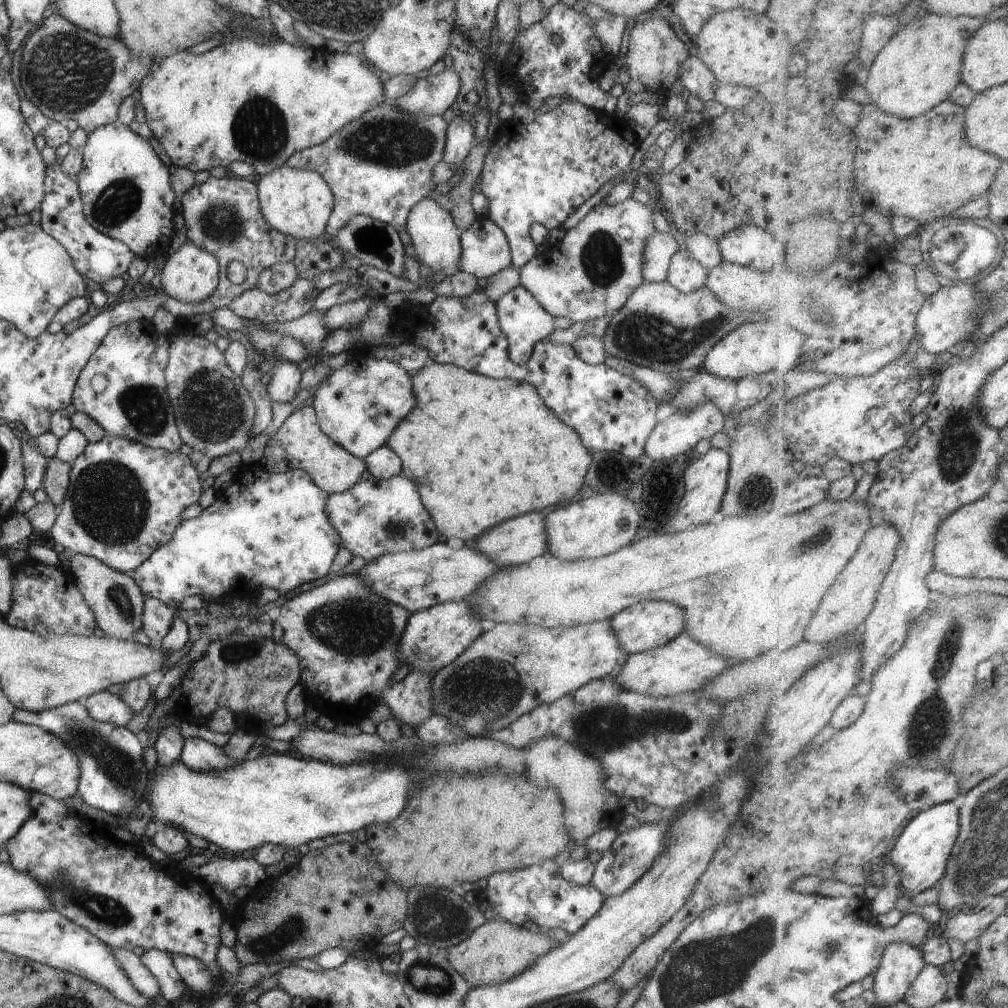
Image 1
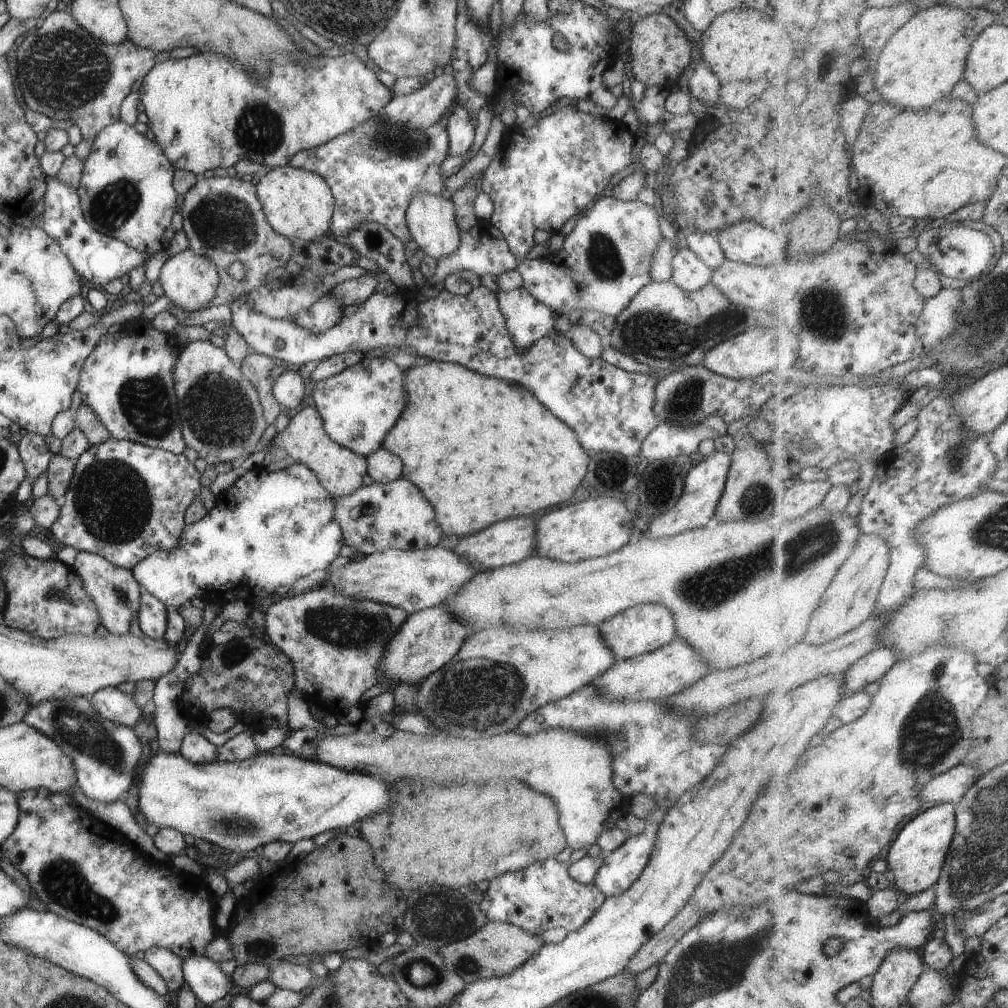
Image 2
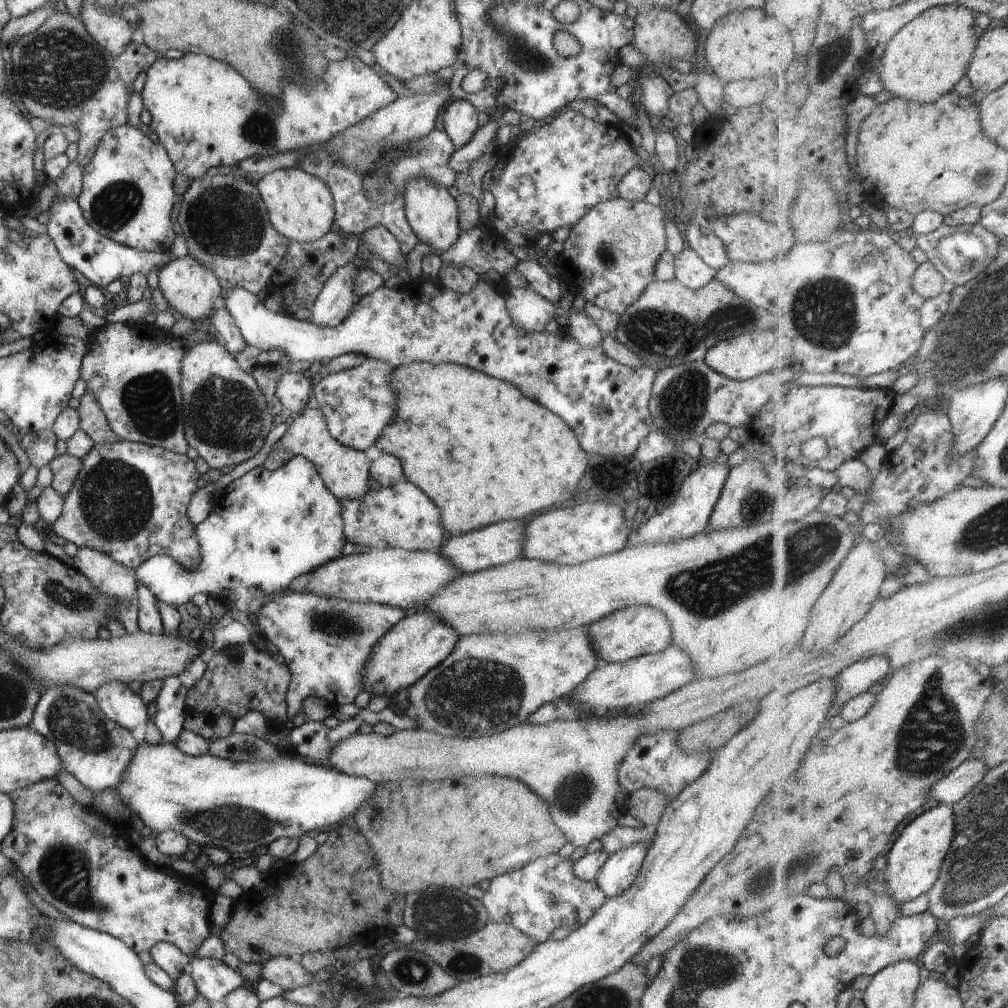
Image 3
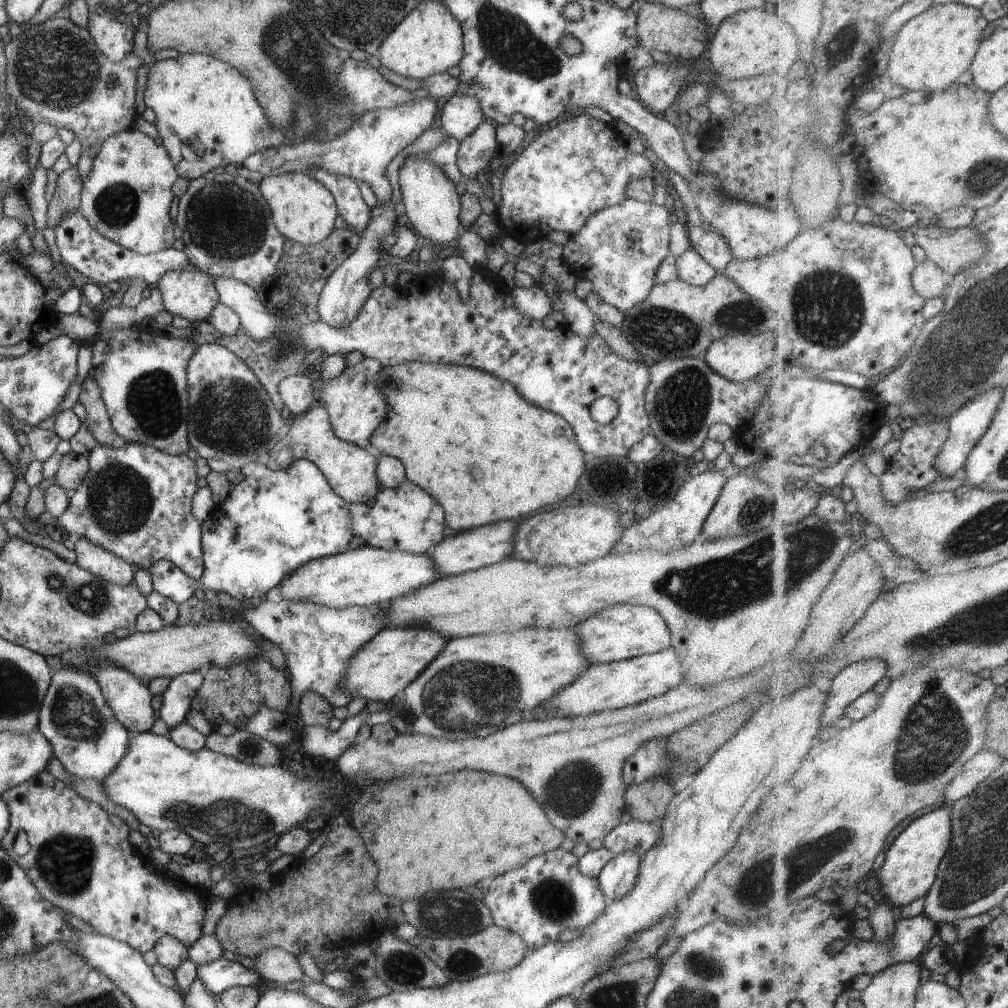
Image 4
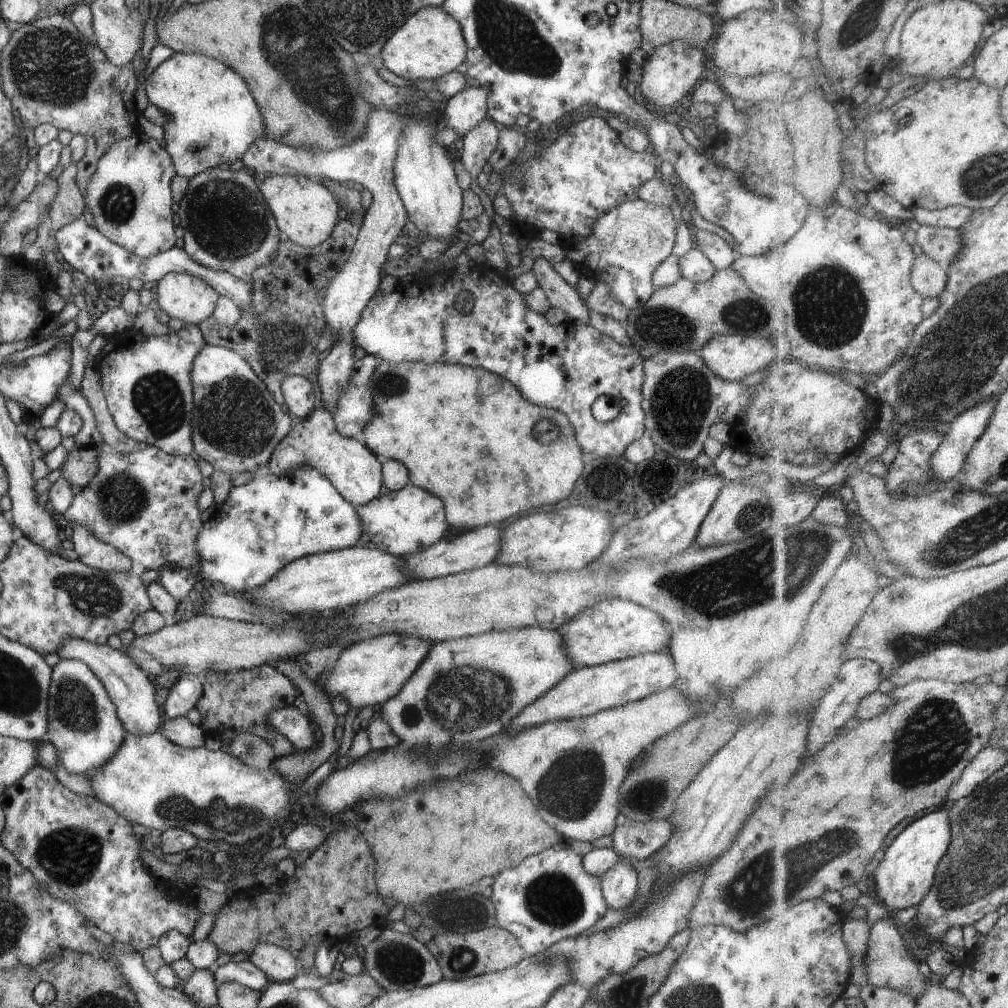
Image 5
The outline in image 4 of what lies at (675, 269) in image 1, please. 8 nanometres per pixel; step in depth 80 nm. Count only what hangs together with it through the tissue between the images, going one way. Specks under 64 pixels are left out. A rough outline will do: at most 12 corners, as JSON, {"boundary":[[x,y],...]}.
{"boundary":[[691,246],[674,263],[678,278],[704,285],[717,271]]}

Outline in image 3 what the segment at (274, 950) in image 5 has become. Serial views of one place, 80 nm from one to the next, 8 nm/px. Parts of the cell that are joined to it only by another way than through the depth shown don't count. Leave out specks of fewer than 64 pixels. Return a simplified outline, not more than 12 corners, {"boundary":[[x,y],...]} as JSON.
{"boundary":[[275,955],[260,967],[261,978],[284,991],[308,985],[310,972],[298,959]]}

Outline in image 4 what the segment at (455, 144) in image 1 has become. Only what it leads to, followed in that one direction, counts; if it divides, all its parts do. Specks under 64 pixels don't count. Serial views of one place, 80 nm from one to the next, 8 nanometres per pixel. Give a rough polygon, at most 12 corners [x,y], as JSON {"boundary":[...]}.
{"boundary":[[451,95],[440,125],[463,140],[484,119],[473,95]]}

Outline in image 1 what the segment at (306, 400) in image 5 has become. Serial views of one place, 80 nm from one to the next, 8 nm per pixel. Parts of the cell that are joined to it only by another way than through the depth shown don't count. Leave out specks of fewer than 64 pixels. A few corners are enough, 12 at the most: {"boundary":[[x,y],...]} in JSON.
{"boundary":[[267,359],[271,401],[291,402],[300,388],[295,363]]}

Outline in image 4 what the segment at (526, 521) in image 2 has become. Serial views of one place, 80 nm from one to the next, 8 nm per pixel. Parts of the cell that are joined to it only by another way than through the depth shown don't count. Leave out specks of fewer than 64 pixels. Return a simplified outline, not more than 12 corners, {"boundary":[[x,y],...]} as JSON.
{"boundary":[[515,520],[443,537],[423,554],[442,576],[510,558]]}

